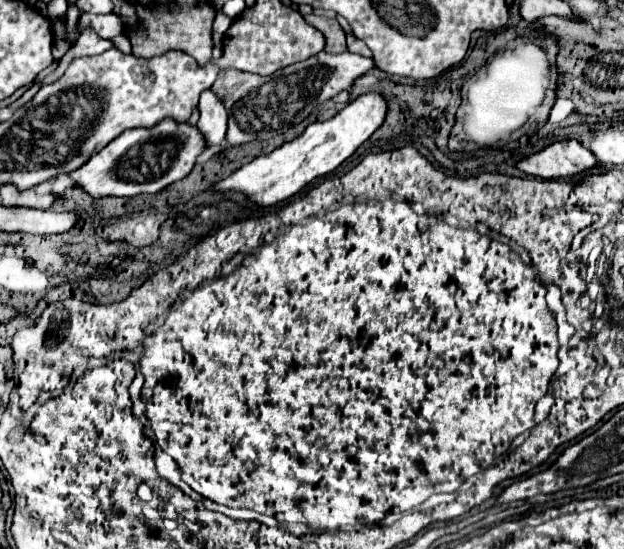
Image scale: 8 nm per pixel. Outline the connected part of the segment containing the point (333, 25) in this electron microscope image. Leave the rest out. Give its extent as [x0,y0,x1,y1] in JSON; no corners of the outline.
[306,16,346,54]

